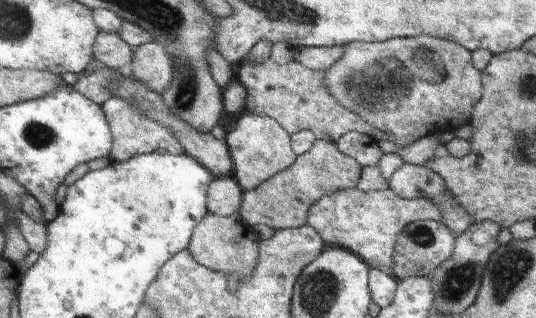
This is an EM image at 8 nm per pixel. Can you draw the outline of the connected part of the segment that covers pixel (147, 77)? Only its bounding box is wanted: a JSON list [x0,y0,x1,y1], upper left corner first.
[128,42,173,94]

